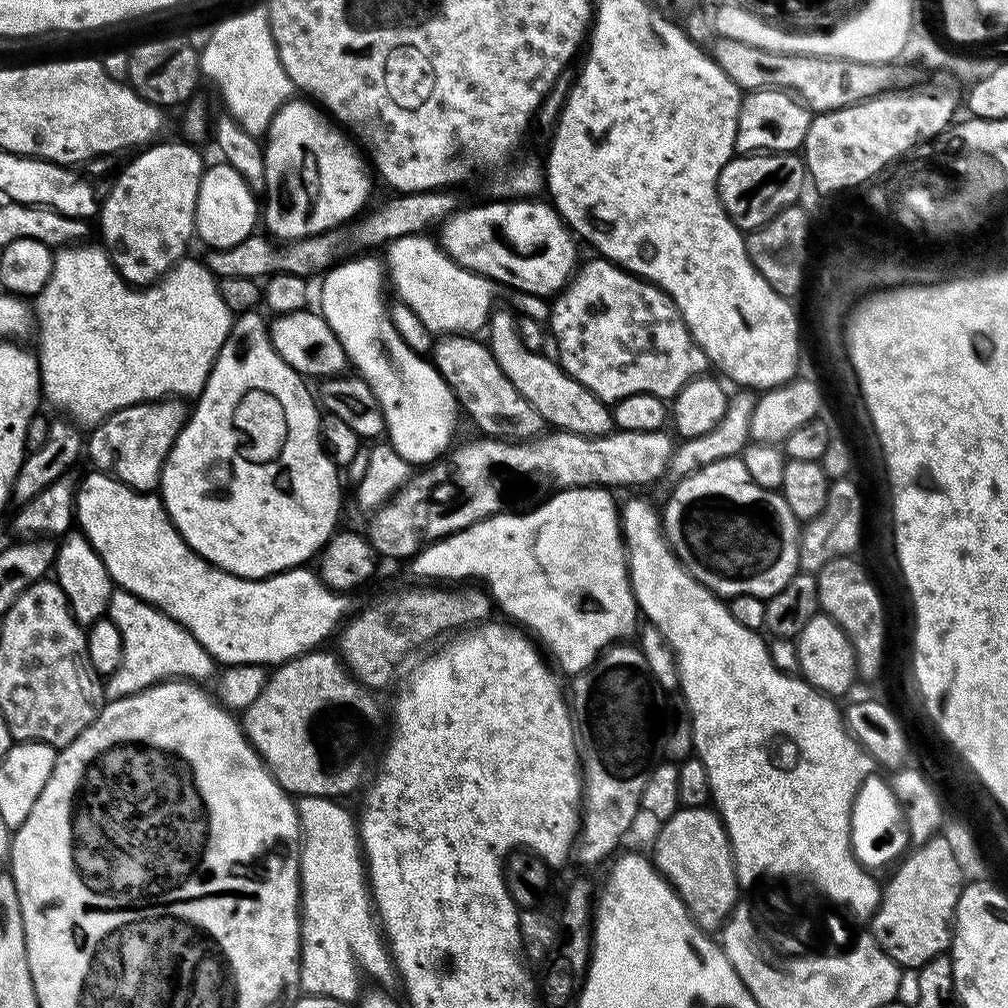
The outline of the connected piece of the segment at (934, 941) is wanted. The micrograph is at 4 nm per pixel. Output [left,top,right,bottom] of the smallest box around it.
[870,834,966,970]

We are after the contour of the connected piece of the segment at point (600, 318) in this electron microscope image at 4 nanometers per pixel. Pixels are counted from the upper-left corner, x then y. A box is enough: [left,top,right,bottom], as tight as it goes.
[550,259,710,402]

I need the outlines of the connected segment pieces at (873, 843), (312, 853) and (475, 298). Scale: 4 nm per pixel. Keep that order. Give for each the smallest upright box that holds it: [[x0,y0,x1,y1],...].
[[851,772,909,870],[298,796,394,1002],[386,235,495,334]]

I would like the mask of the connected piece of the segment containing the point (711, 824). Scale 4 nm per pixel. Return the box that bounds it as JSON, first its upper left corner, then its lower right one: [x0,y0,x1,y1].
[650,806,742,934]

